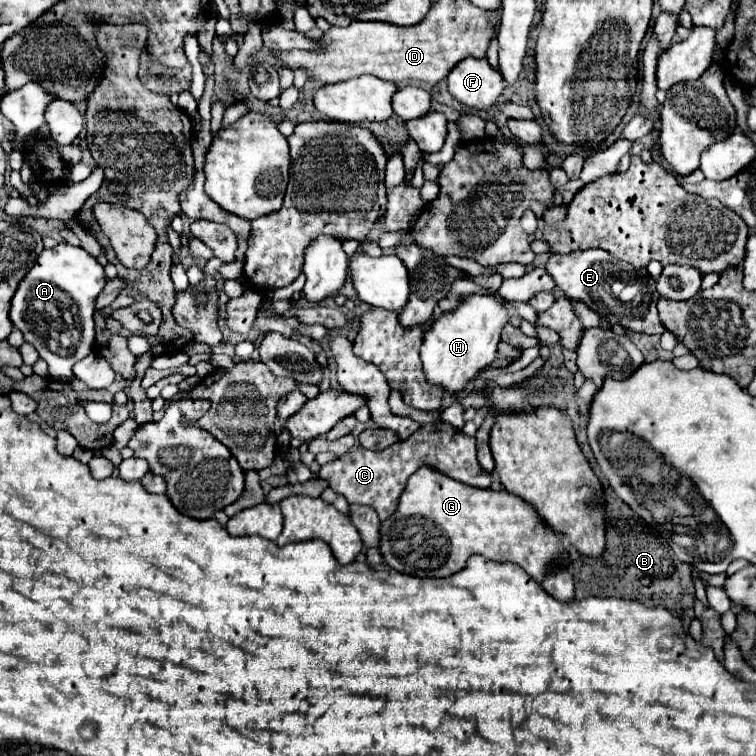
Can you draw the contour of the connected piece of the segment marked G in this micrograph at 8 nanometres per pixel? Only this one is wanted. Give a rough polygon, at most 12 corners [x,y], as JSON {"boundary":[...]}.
{"boundary":[[435,468],[381,522],[393,570],[451,576],[471,554],[535,580],[569,564],[527,502]]}

